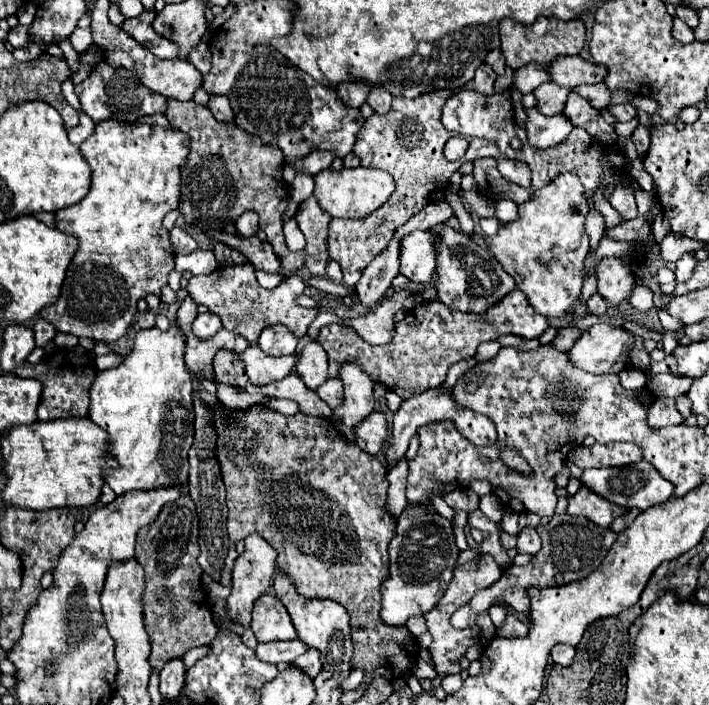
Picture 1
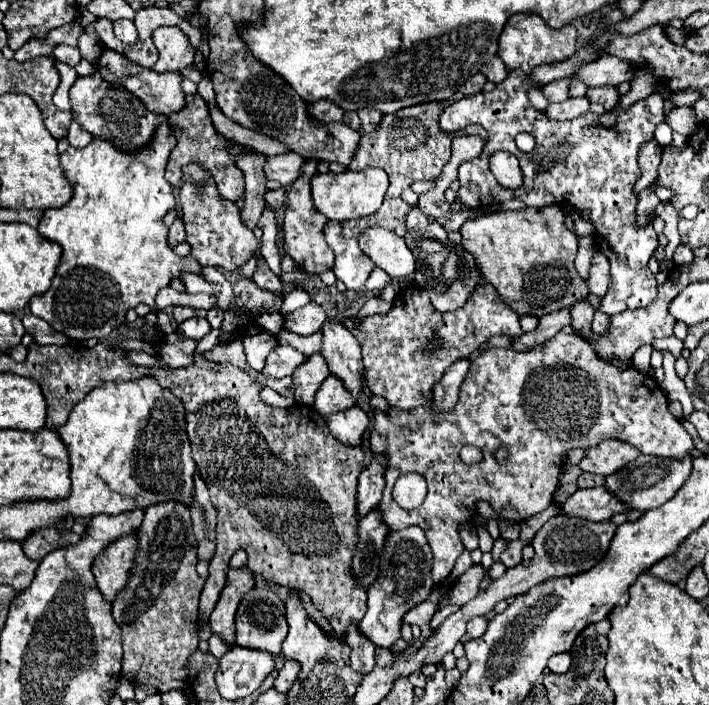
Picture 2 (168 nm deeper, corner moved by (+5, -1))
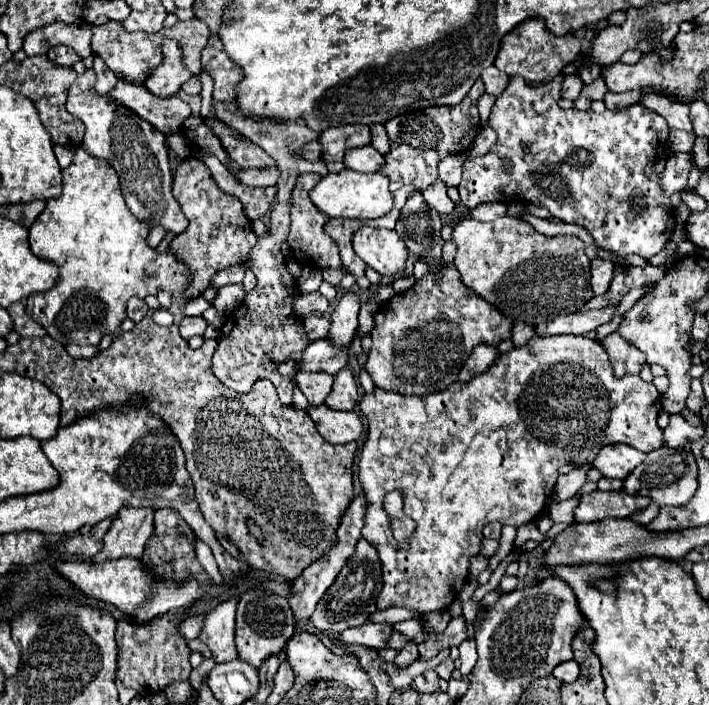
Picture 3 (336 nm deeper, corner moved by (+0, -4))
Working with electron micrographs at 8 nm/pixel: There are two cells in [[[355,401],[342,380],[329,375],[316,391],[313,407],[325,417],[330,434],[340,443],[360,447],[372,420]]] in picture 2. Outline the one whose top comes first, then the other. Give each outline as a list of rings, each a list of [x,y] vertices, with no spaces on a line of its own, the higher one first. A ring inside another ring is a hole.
[[[329,375],[316,391],[313,407],[322,416],[327,417],[334,415],[335,412],[348,410],[356,405],[355,401],[352,394],[344,388],[342,380],[337,376]]]
[[[357,405],[342,412],[335,412],[325,419],[330,434],[340,440],[340,443],[352,447],[363,444],[363,436],[372,423],[370,415]]]

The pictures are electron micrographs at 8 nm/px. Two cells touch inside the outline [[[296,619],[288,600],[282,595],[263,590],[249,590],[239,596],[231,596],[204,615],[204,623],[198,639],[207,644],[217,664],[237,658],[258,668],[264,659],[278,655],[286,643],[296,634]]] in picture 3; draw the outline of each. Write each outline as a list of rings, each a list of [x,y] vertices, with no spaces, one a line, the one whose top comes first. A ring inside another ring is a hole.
[[[249,590],[239,597],[236,609],[235,645],[241,661],[258,668],[264,659],[278,655],[296,634],[296,619],[288,600],[282,595],[263,590]]]
[[[231,596],[204,615],[204,623],[198,639],[207,644],[217,664],[238,658],[235,645],[236,609],[239,596]]]

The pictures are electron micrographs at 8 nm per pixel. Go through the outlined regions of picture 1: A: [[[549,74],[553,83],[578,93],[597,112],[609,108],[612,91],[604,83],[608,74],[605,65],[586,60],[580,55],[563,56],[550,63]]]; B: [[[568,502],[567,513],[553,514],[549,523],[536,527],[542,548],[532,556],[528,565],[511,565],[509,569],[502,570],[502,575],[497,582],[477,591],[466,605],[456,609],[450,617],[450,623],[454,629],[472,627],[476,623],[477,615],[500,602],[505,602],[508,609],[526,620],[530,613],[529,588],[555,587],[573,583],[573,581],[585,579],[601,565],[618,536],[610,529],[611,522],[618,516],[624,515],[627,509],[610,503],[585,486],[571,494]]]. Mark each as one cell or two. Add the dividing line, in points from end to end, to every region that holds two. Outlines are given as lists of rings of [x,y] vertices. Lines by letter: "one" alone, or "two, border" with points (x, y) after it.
A: two, border (603, 82), (584, 83), (570, 90)
B: two, border (567, 513), (584, 516), (601, 526), (609, 528)

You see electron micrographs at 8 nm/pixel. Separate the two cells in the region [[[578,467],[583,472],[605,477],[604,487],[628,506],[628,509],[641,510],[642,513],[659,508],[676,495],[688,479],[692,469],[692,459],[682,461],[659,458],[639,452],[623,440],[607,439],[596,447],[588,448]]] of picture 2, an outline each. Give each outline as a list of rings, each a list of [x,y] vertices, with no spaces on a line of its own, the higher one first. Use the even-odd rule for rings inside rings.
[[[607,439],[596,447],[588,448],[578,467],[583,472],[608,477],[624,465],[632,463],[640,453],[636,447],[623,440]]]
[[[640,453],[632,463],[624,465],[619,471],[605,477],[604,487],[612,493],[612,496],[628,506],[628,509],[641,510],[644,513],[659,508],[671,500],[688,479],[691,469],[692,459],[690,458],[679,461]]]

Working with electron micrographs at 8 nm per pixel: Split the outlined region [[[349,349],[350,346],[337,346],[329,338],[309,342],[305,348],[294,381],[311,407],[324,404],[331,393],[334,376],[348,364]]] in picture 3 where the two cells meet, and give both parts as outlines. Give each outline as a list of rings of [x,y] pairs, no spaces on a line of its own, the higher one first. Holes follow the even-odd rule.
[[[329,338],[318,339],[317,341],[309,342],[309,346],[305,348],[300,362],[300,370],[308,372],[324,372],[331,376],[335,376],[339,370],[346,367],[350,356],[350,346],[337,346],[330,342]]]
[[[297,371],[294,376],[297,387],[309,401],[311,407],[324,404],[326,397],[331,393],[334,376],[324,372]]]

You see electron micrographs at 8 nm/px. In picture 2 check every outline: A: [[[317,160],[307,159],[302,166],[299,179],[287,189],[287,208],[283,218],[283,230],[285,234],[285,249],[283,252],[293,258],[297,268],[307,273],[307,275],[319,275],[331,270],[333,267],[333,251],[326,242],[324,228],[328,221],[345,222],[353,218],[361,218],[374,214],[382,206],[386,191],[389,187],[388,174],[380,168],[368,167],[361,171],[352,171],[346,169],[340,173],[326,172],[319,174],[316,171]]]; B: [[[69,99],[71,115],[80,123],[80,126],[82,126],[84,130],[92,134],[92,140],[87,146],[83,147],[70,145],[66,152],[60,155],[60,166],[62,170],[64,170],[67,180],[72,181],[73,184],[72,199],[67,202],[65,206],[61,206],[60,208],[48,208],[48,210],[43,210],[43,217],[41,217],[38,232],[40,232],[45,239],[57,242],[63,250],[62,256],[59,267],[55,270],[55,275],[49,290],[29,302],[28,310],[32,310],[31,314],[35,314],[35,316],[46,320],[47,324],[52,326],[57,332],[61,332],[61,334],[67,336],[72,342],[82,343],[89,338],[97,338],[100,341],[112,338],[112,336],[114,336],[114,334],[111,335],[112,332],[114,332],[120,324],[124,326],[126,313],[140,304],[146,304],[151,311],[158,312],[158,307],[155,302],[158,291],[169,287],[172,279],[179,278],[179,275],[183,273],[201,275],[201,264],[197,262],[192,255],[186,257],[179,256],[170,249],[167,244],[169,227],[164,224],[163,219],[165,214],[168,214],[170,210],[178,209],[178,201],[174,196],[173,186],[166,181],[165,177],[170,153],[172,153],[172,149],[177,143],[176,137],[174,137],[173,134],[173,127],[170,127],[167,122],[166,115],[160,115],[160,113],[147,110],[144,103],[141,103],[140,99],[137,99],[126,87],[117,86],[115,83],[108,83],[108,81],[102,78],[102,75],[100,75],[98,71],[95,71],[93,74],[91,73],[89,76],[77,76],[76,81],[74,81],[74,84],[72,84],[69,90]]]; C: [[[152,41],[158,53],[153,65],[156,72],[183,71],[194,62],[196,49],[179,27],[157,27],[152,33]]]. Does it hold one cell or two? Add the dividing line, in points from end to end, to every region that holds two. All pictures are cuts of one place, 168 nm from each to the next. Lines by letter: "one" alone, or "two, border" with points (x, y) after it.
A: two, border (317, 173), (310, 180), (310, 195), (314, 205), (329, 220)
B: two, border (166, 121), (160, 123), (151, 137), (135, 150), (125, 150), (99, 136), (92, 137)
C: one

